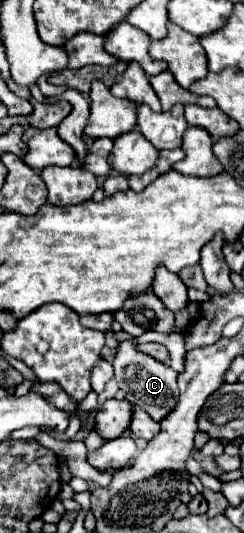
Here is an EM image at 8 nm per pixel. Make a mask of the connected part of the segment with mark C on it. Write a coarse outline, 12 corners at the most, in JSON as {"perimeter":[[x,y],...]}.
{"perimeter":[[118,344],[112,366],[126,400],[160,422],[178,402],[178,374]]}

